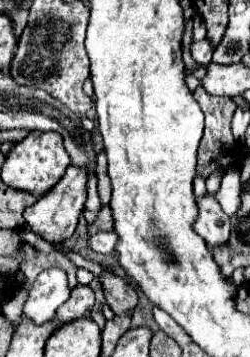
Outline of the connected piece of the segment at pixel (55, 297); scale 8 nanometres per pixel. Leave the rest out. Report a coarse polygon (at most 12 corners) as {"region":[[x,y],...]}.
{"region":[[45,269],[29,289],[21,317],[43,325],[67,299],[65,271]]}

